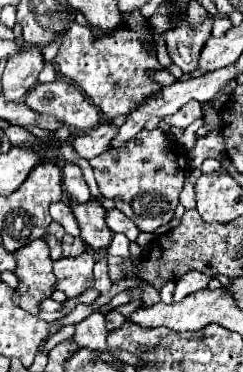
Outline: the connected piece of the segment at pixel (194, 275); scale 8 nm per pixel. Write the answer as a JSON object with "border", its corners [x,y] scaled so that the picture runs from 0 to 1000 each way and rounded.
{"border":[[[782,726],[774,737],[757,737],[749,747],[724,753],[724,780],[716,780],[716,812],[741,812],[749,801],[765,801],[790,785],[815,785],[831,774],[848,774],[864,758],[864,747],[815,726]]]}

